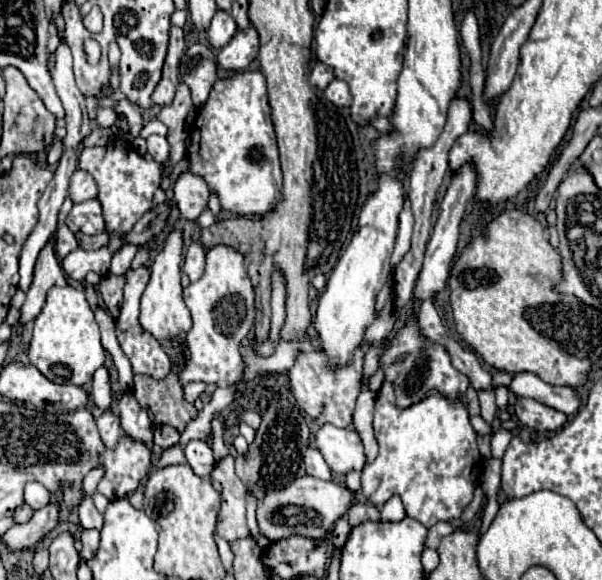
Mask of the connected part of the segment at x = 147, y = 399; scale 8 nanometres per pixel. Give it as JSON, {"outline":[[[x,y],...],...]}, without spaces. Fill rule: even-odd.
{"outline":[[[136,375],[134,395],[140,405],[146,405],[148,417],[154,425],[170,425],[184,431],[198,415],[196,407],[184,399],[178,375],[170,375],[166,381],[150,381],[150,377]]]}

